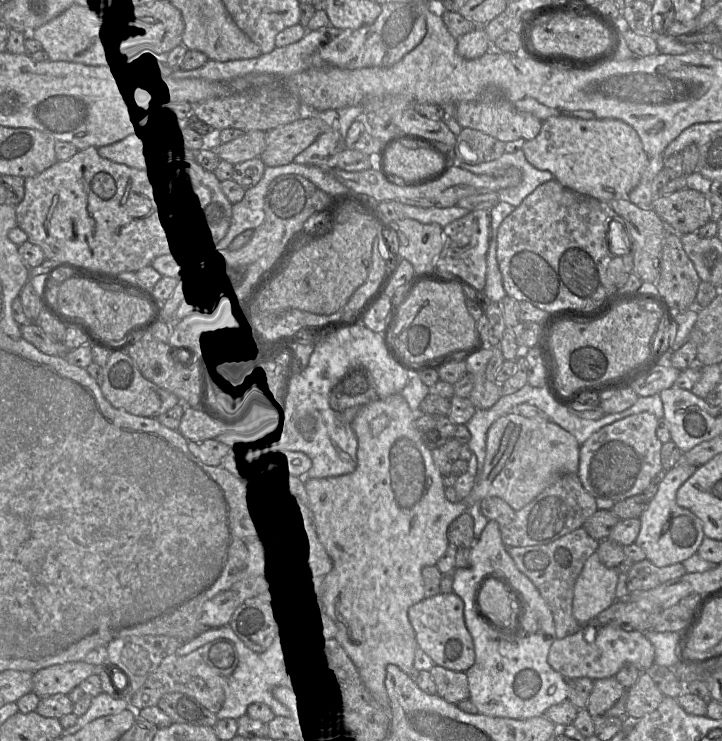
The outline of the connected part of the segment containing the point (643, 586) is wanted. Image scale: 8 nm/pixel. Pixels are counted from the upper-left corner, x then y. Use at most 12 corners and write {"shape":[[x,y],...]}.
{"shape":[[682,563],[630,567],[629,593],[650,590],[685,573]]}

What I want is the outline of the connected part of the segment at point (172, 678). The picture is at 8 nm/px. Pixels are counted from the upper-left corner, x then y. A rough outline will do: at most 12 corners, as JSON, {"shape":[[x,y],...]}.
{"shape":[[225,639],[169,655],[132,695],[130,707],[165,694],[194,697],[217,714],[238,662]]}

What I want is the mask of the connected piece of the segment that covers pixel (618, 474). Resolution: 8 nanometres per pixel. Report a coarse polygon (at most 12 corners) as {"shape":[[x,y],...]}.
{"shape":[[658,418],[594,432],[577,474],[594,498],[643,493],[663,470]]}

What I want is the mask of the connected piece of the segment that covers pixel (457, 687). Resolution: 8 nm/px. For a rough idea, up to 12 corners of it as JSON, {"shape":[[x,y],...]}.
{"shape":[[430,669],[437,695],[457,704],[470,698],[466,673]]}

